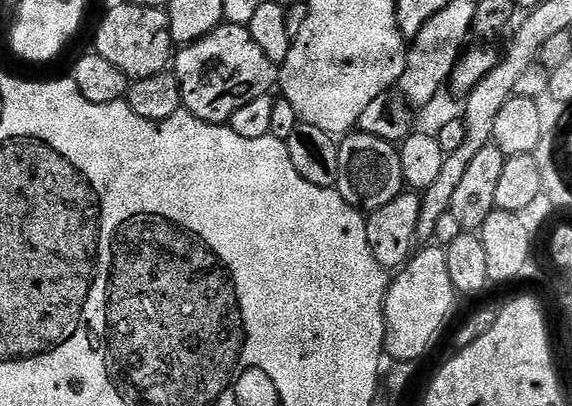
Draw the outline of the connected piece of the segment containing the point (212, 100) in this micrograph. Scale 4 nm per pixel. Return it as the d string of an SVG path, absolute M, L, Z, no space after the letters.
M226 23L207 33L200 41L194 41L191 45L184 45L174 54L173 72L179 81L179 90L183 100L182 108L192 113L197 119L207 121L211 125L221 125L230 122L232 115L241 111L245 103L253 103L253 99L266 97L277 85L277 65L270 61L257 47L253 35L246 25L228 25Z

